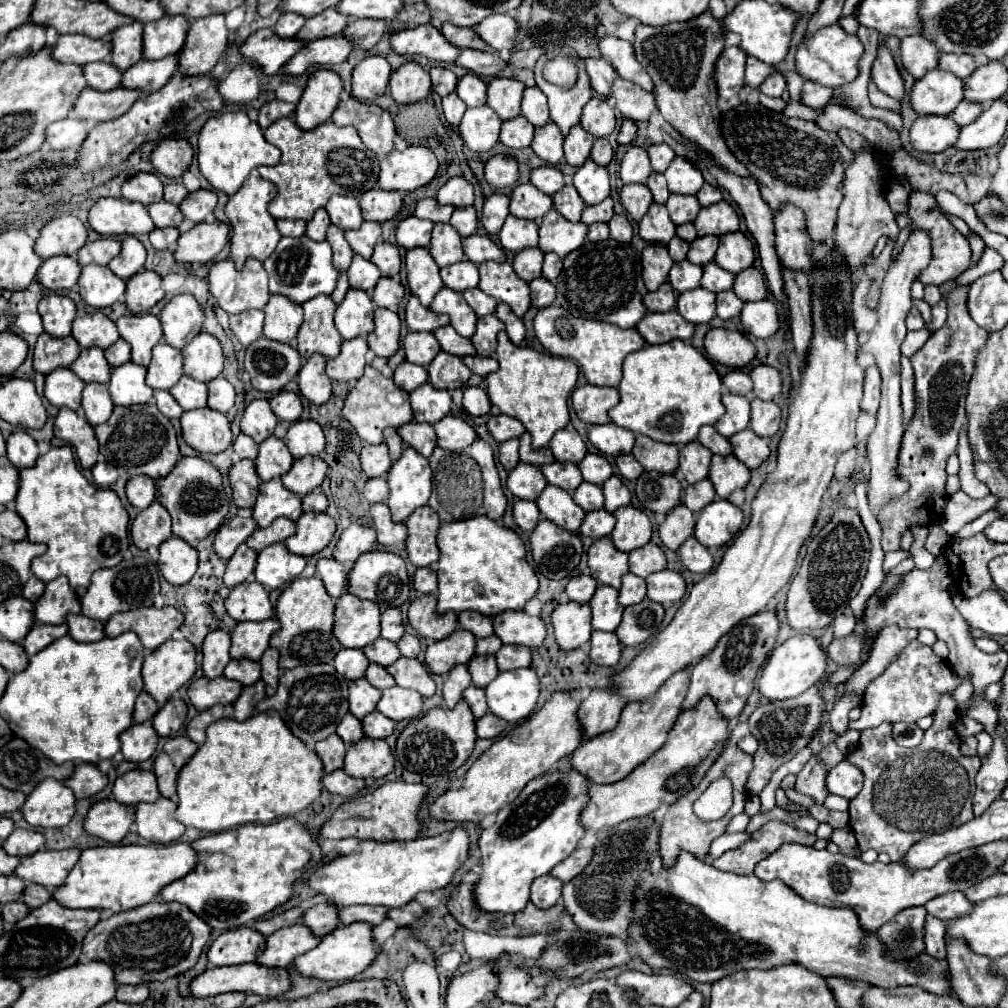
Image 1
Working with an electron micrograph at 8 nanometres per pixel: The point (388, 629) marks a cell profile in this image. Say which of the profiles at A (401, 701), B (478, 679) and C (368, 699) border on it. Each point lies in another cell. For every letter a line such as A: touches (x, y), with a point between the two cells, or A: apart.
A: apart
B: apart
C: apart

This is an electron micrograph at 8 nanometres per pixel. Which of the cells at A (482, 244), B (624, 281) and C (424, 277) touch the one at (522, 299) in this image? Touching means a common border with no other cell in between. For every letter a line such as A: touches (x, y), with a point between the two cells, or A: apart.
A: touches (492, 260)
B: apart
C: apart

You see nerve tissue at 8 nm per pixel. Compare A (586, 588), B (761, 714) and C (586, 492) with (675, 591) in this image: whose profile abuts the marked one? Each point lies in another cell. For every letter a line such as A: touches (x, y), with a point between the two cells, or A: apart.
A: apart
B: apart
C: apart

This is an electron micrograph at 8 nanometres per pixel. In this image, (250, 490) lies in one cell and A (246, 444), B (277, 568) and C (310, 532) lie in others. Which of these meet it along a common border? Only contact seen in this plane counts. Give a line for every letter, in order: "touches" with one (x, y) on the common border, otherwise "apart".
A: touches (245, 458)
B: apart
C: apart

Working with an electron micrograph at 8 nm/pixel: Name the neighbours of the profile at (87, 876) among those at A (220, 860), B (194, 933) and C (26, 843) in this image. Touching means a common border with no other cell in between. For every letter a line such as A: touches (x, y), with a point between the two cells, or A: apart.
A: touches (188, 872)
B: touches (133, 908)
C: apart

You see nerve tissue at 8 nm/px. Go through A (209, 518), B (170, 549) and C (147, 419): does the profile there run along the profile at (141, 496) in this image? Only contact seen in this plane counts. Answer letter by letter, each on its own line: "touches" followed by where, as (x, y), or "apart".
A: touches (155, 489)
B: apart
C: touches (143, 474)

